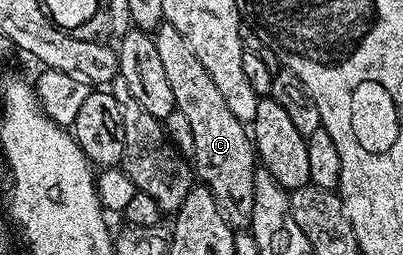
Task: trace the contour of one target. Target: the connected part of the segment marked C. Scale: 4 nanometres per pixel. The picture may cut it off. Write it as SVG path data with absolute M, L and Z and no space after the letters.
M166 22L153 33L157 54L161 57L169 86L173 89L175 107L189 121L193 130L193 172L201 179L202 187L213 194L221 218L233 230L247 230L253 218L253 178L257 157L252 137L244 121L234 117L225 103L225 97L217 90L209 70L201 66L197 54L176 28Z

